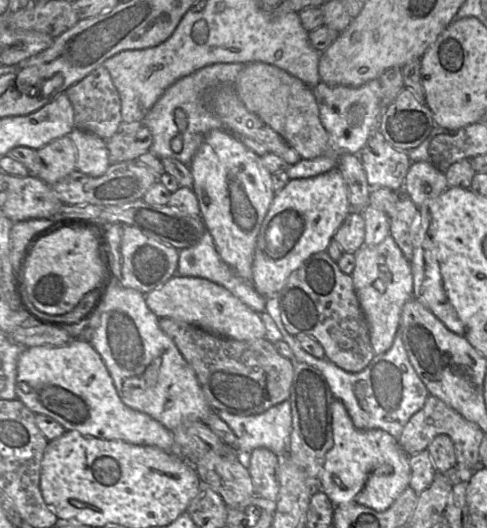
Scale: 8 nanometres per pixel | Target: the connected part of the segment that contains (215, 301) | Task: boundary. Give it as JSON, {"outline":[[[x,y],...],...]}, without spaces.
{"outline":[[[176,274],[163,286],[145,294],[145,301],[158,318],[173,318],[211,334],[239,341],[265,338],[265,326],[260,314],[225,287],[205,278]]]}

